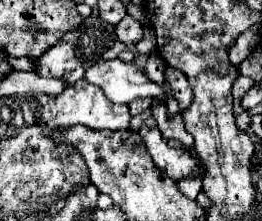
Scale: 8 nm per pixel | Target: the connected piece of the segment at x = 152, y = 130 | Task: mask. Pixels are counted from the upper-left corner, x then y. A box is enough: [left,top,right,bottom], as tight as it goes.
[139,117,201,181]

